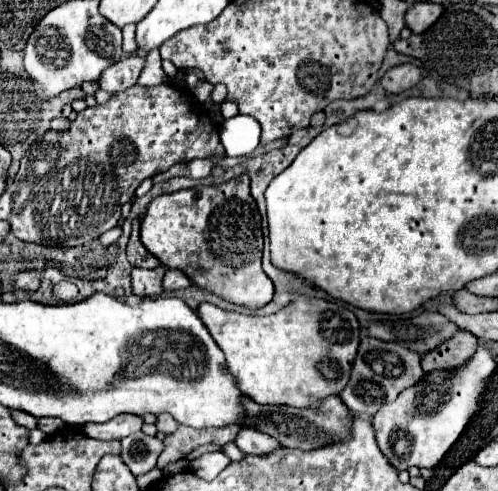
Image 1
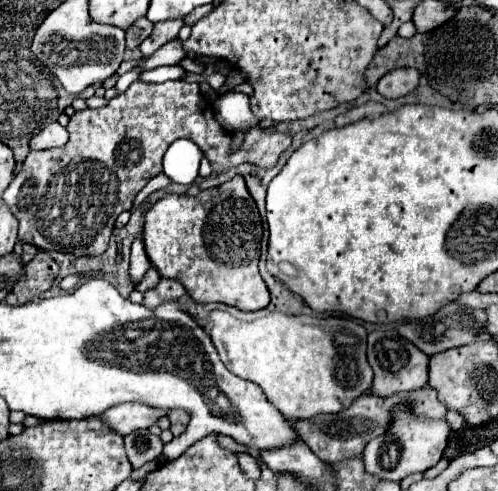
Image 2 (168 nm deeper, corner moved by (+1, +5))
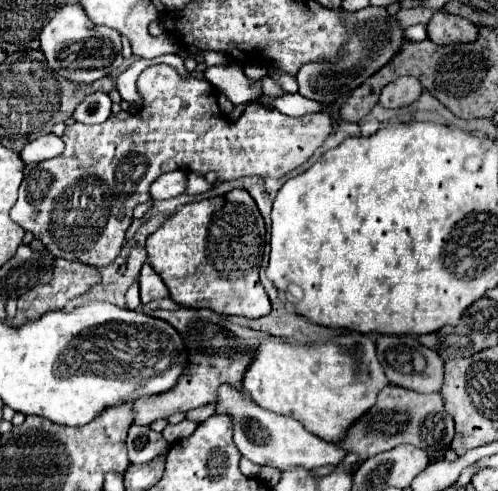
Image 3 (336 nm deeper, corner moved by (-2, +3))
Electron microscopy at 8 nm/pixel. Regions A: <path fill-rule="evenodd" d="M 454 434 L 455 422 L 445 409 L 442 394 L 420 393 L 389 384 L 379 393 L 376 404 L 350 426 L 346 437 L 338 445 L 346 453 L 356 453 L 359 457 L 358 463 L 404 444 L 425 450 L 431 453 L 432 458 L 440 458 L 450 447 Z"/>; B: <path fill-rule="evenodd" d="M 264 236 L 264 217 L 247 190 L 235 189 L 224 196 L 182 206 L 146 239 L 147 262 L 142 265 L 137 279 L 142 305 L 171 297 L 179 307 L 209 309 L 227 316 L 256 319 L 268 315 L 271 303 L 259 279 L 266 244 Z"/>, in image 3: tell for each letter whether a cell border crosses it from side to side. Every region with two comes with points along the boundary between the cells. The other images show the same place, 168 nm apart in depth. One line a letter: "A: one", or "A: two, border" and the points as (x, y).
A: one
B: two, border (147, 262), (165, 284), (170, 296)

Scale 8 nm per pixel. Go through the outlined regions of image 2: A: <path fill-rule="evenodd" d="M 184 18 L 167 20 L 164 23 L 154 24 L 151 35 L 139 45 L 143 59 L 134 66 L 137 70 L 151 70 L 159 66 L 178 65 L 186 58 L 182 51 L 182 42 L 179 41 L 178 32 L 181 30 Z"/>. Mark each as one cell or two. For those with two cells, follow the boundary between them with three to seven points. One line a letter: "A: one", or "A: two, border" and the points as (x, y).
A: two, border (176, 39), (166, 41), (143, 58)

